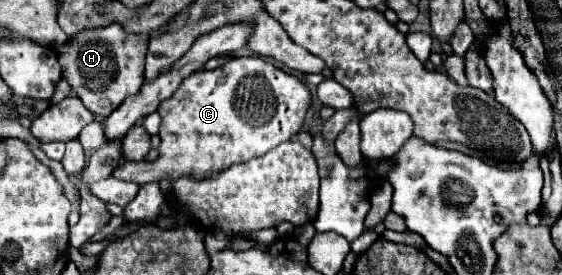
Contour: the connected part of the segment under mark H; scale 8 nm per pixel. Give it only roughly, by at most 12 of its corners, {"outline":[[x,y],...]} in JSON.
{"outline":[[120,24],[58,50],[62,74],[108,118],[144,84],[148,34]]}

